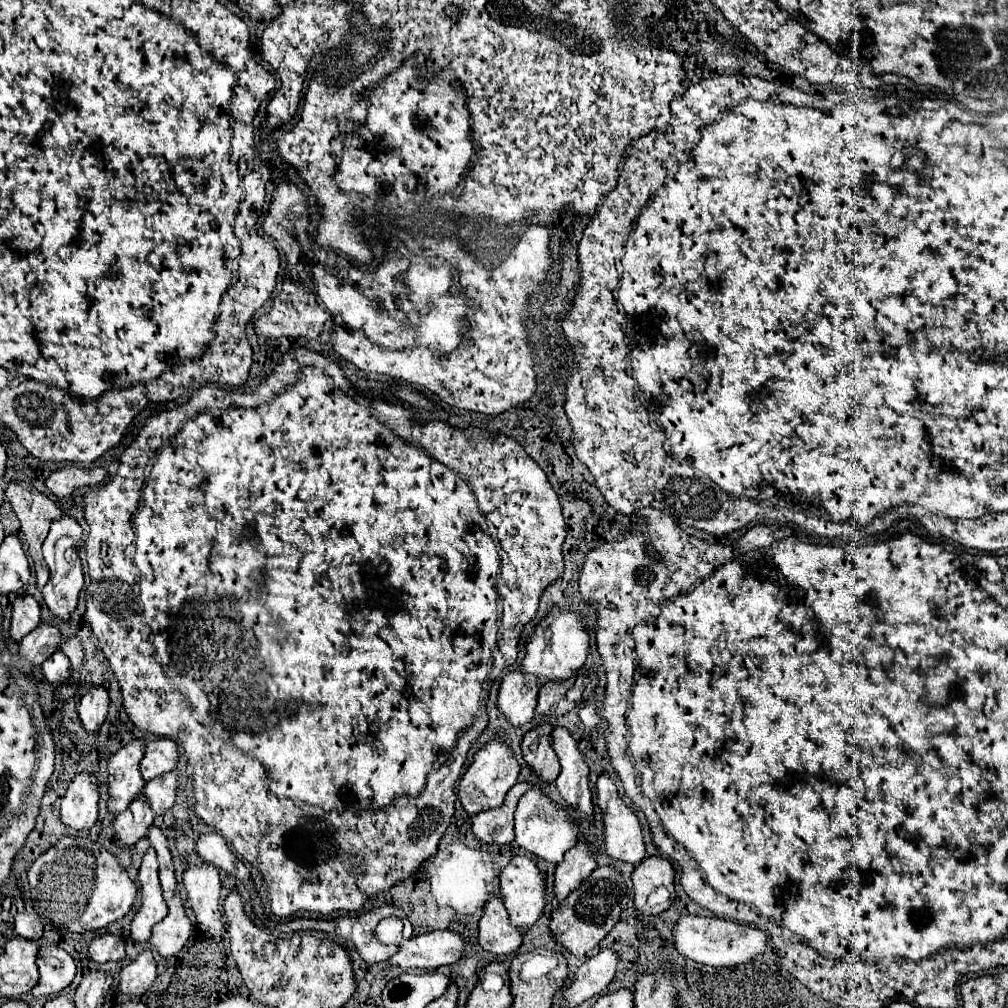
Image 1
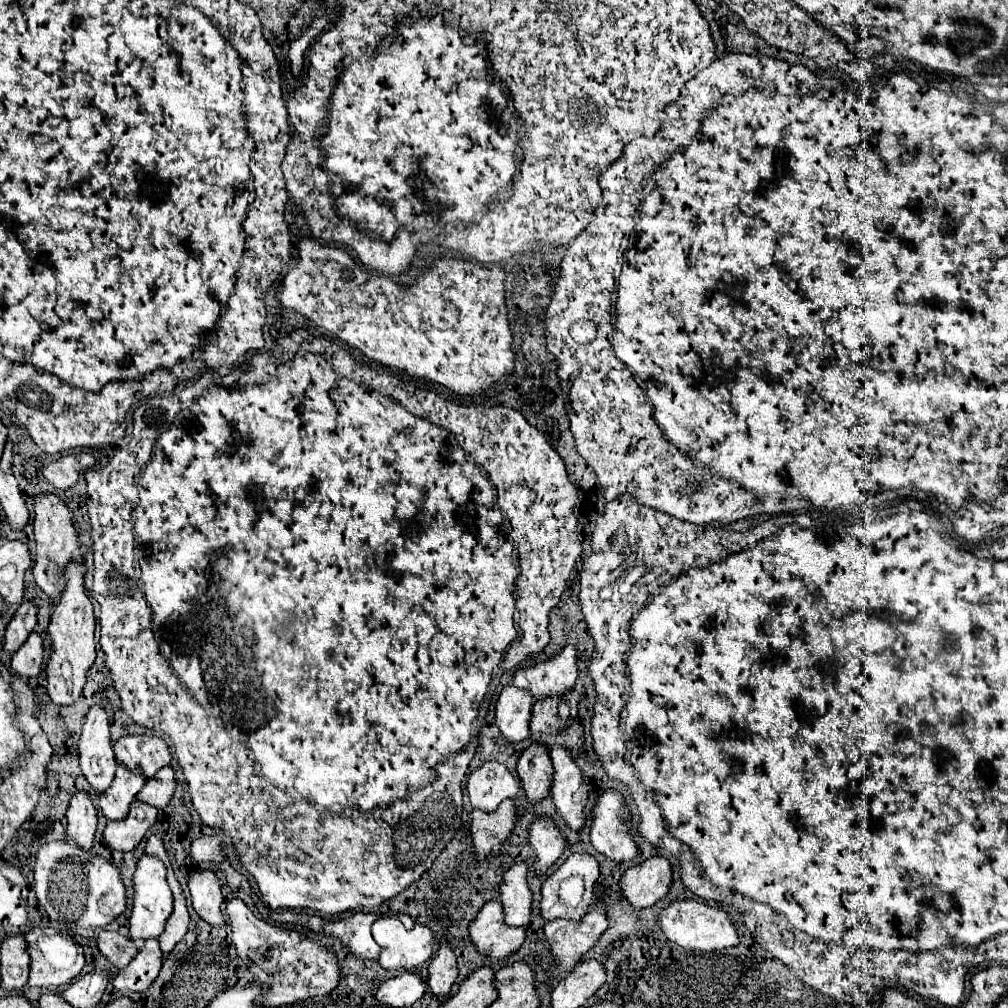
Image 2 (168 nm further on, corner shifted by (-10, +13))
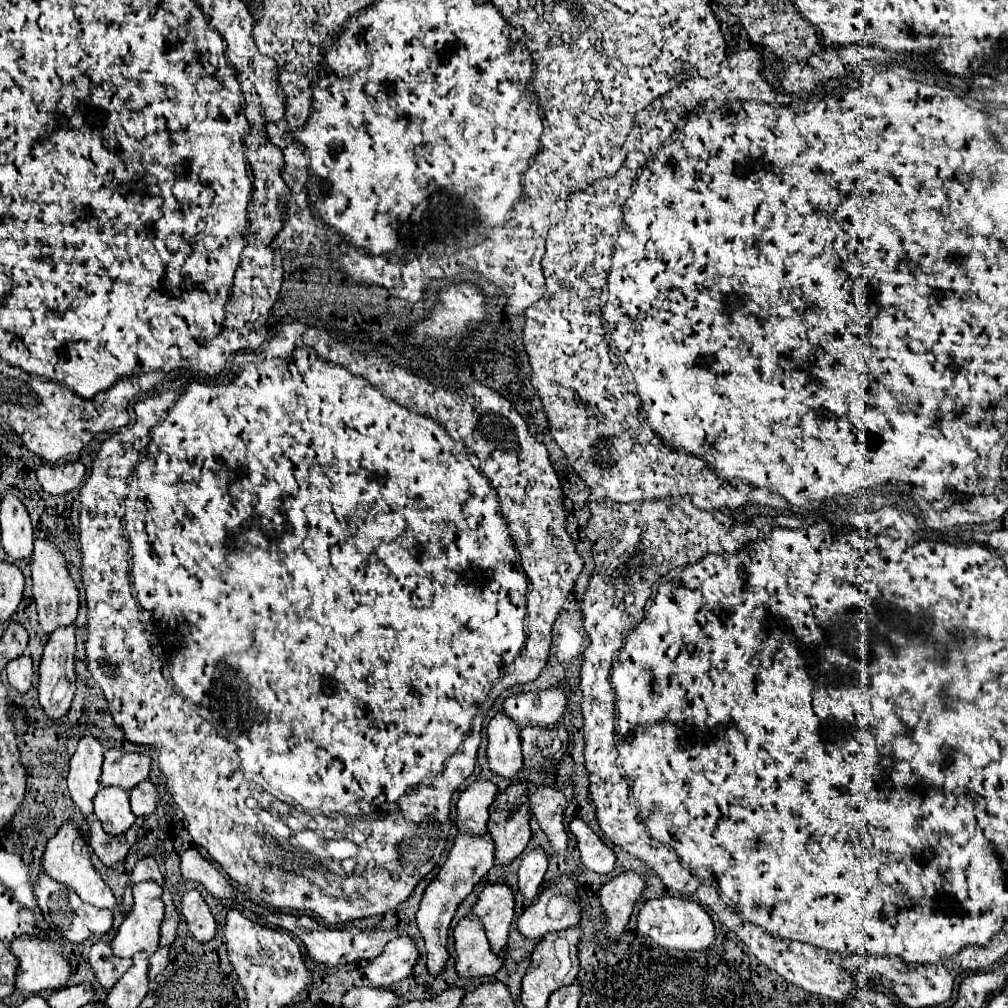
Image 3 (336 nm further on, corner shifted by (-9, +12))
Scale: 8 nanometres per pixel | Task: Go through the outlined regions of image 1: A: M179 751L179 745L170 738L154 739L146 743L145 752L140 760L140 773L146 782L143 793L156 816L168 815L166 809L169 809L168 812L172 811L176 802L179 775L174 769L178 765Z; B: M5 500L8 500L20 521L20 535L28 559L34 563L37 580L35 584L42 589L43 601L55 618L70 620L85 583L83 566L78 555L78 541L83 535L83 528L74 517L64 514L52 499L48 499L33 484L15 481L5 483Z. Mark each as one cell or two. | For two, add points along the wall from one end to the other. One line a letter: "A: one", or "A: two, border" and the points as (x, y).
A: two, border (174, 770), (159, 774), (146, 782)
B: two, border (63, 513), (50, 524), (41, 545), (43, 561), (48, 571), (43, 588)

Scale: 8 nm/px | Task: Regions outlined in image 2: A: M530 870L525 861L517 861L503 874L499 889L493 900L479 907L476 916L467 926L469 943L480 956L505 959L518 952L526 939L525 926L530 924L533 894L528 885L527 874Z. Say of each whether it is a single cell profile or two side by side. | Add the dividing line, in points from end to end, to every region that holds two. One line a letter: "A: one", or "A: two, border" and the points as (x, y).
A: two, border (495, 896), (502, 910), (502, 922), (505, 925), (524, 927)

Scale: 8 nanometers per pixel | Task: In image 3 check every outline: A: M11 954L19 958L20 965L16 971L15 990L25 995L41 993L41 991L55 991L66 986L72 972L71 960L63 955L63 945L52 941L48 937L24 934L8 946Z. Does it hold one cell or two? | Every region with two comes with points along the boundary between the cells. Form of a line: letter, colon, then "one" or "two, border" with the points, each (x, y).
A: one

